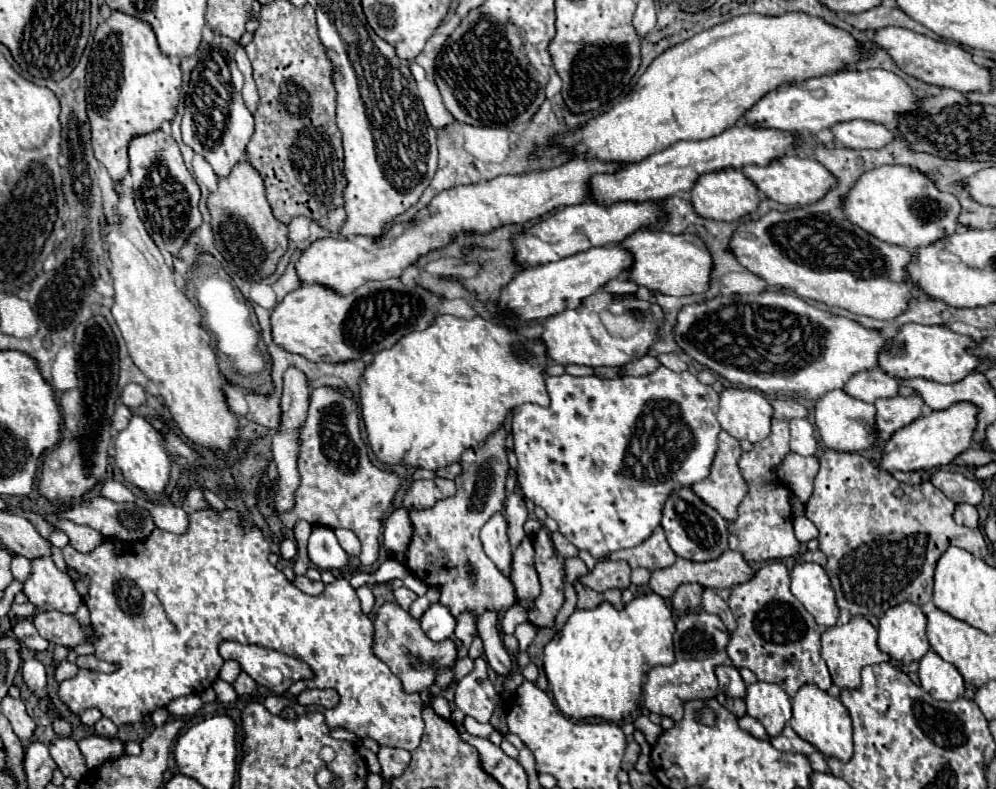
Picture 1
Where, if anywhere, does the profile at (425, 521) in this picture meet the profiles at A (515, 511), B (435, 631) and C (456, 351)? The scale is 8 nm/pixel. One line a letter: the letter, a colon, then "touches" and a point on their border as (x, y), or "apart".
A: touches (504, 502)
B: touches (447, 607)
C: touches (482, 442)

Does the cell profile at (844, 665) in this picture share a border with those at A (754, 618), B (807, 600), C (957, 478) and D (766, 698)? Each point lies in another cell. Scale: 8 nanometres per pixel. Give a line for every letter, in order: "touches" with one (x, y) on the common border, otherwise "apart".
A: touches (824, 659)
B: touches (831, 627)
C: apart
D: apart

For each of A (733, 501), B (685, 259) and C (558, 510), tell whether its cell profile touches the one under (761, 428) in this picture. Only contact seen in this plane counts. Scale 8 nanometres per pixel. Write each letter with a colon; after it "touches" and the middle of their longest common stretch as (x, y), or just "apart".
A: touches (731, 435)
B: apart
C: touches (717, 411)

